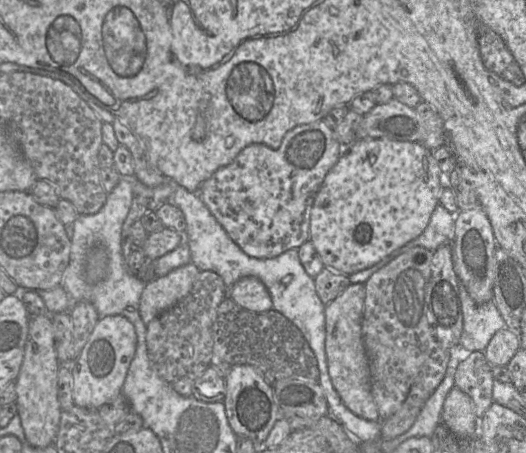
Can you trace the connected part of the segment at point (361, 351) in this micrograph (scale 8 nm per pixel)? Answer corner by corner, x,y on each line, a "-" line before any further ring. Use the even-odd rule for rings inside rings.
350,284
325,306
325,350
332,384
344,405
355,415
370,421
380,416
371,391
369,361
362,338
365,284

